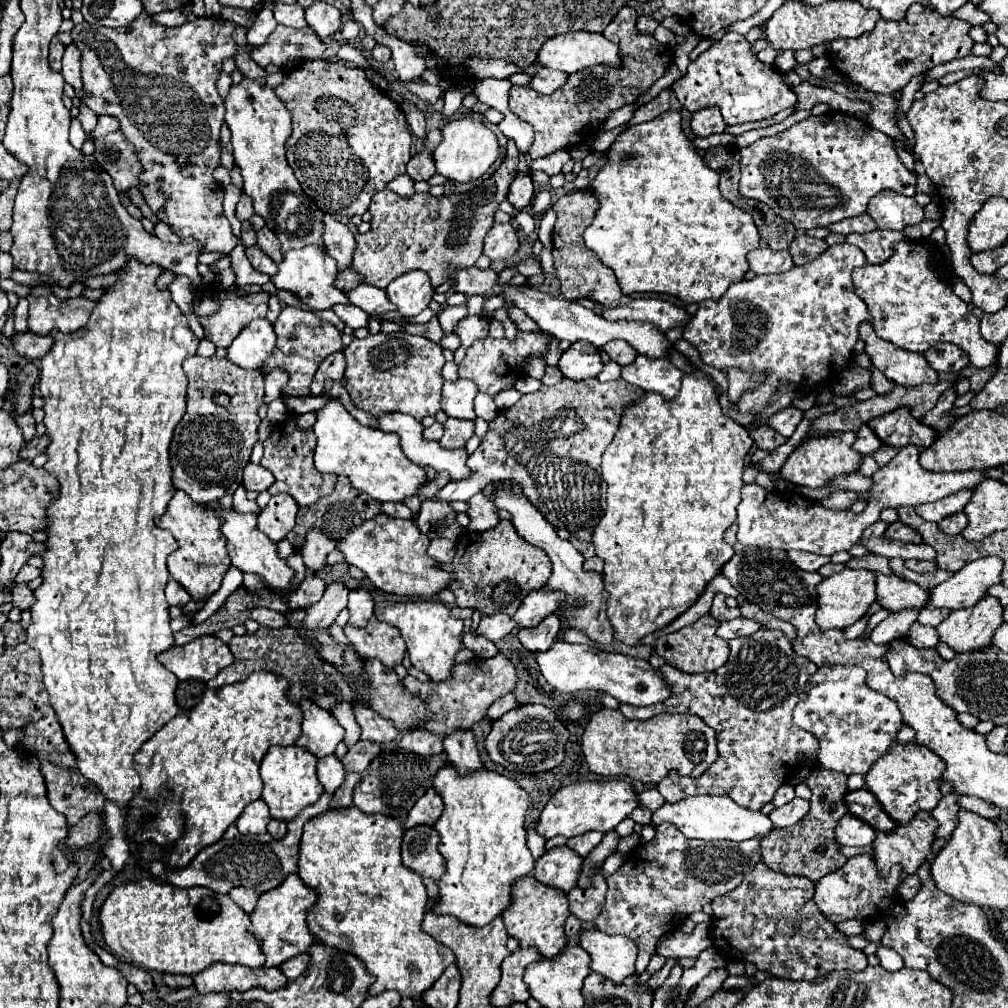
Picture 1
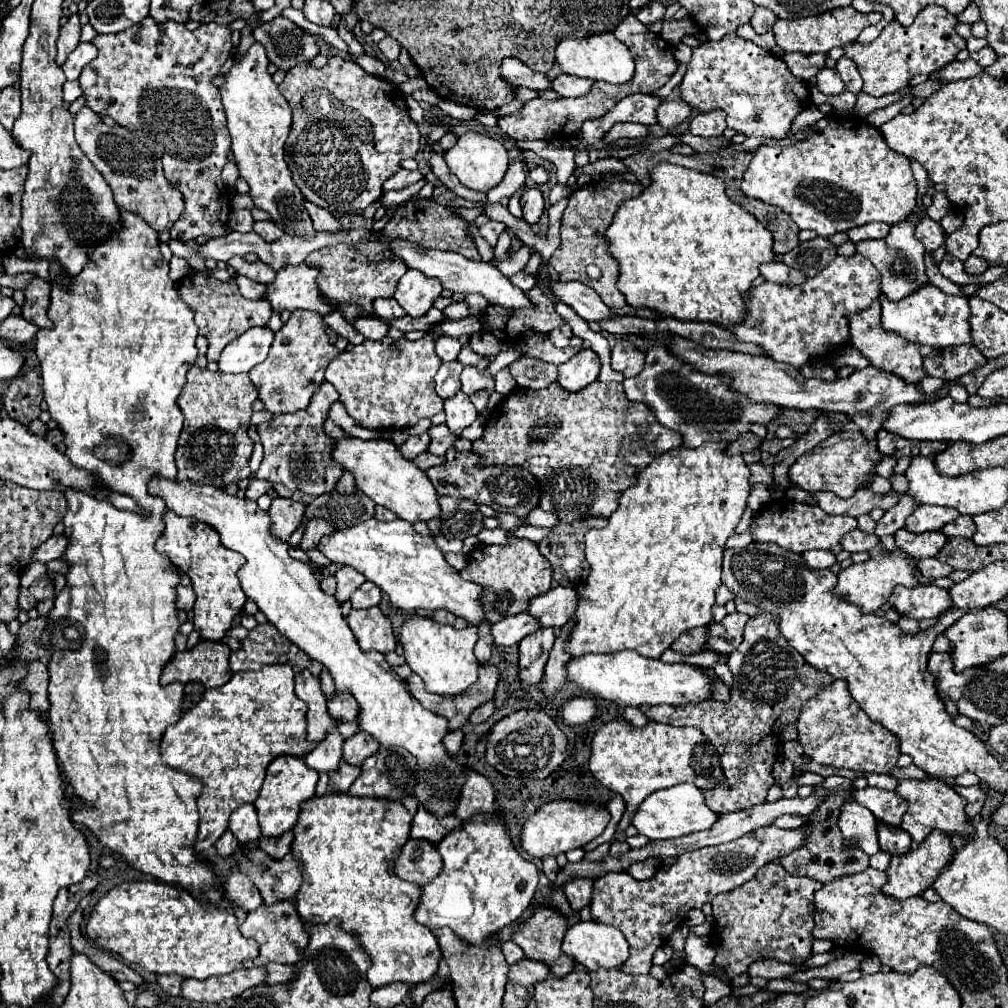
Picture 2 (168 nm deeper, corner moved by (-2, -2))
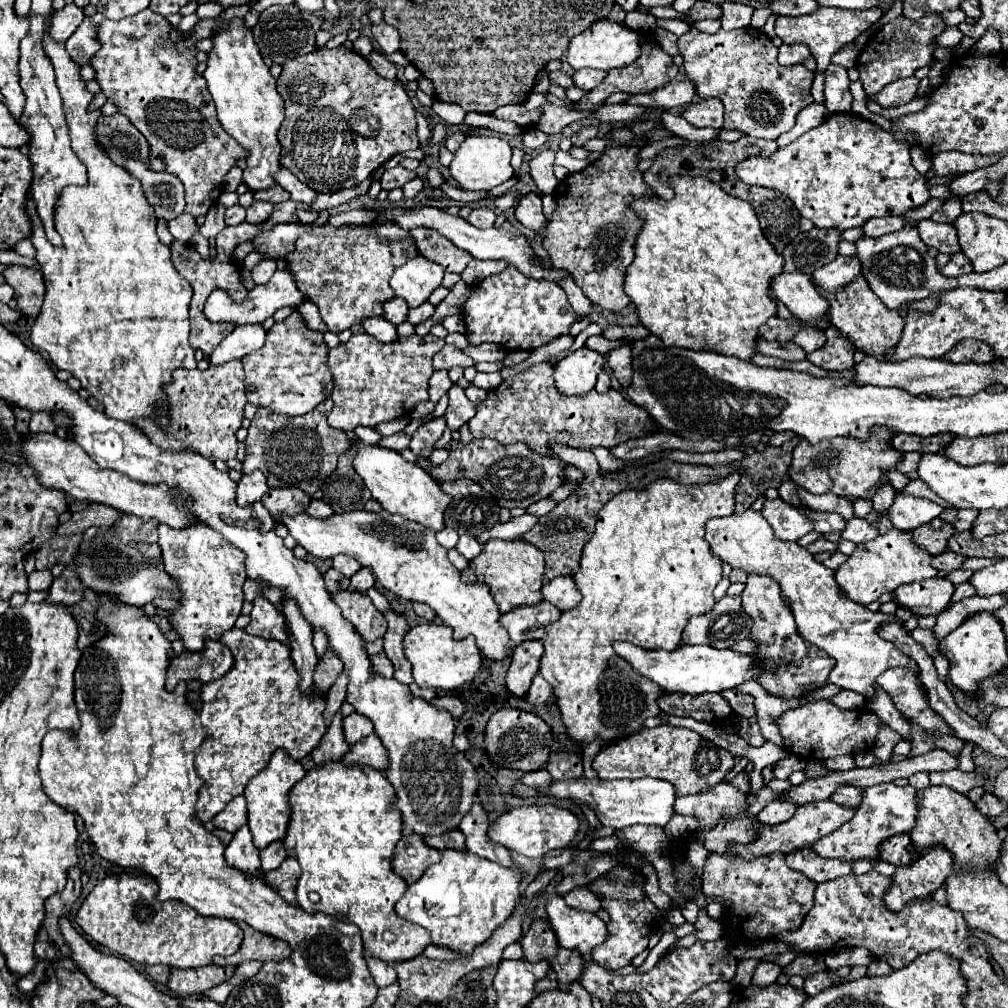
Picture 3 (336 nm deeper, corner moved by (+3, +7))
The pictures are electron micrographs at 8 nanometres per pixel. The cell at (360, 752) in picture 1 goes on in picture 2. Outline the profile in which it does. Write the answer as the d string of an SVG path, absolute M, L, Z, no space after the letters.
M357 731L351 739L347 739L343 743L343 759L349 765L361 765L365 761L365 757L371 757L373 753L377 753L379 749L379 741L375 737L371 737L365 731Z

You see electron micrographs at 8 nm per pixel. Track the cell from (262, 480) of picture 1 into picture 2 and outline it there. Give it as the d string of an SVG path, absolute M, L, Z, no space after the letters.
M251 477L249 487L247 487L247 499L257 501L257 499L259 499L263 493L267 493L269 489L271 489L269 481L261 481L261 479L257 479L257 477Z

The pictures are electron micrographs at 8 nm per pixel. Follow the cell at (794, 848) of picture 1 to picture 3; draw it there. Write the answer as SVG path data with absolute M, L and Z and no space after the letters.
M794 850L794 852L790 852L786 856L786 864L792 870L802 872L804 876L808 876L816 884L822 884L822 882L828 882L828 880L836 880L840 876L850 874L850 870L852 870L850 862L820 858L812 850Z

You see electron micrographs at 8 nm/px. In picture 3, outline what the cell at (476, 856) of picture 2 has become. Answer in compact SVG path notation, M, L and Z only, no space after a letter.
M442 850L442 860L438 864L430 866L416 884L408 886L402 900L396 902L394 910L400 918L424 926L430 932L432 944L448 948L458 954L470 954L478 944L484 944L492 936L492 932L500 924L504 924L506 918L512 914L514 902L520 896L520 890L518 890L520 876L522 876L522 870L518 866L504 868L504 866L484 860L480 856L472 856L470 852Z

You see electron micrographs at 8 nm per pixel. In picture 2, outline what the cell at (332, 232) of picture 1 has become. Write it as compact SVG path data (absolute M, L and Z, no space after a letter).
M307 203L305 207L307 207L307 211L309 211L311 219L313 219L315 231L319 231L319 233L343 233L345 231L343 225L329 211L325 211L325 209L317 207L317 205L311 205L311 203Z

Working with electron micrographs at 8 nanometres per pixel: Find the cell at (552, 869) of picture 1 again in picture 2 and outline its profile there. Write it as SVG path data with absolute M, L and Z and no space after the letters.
M573 877L573 881L565 881L565 885L561 885L561 889L565 891L571 907L577 911L577 909L589 905L593 881L589 881L587 877Z

